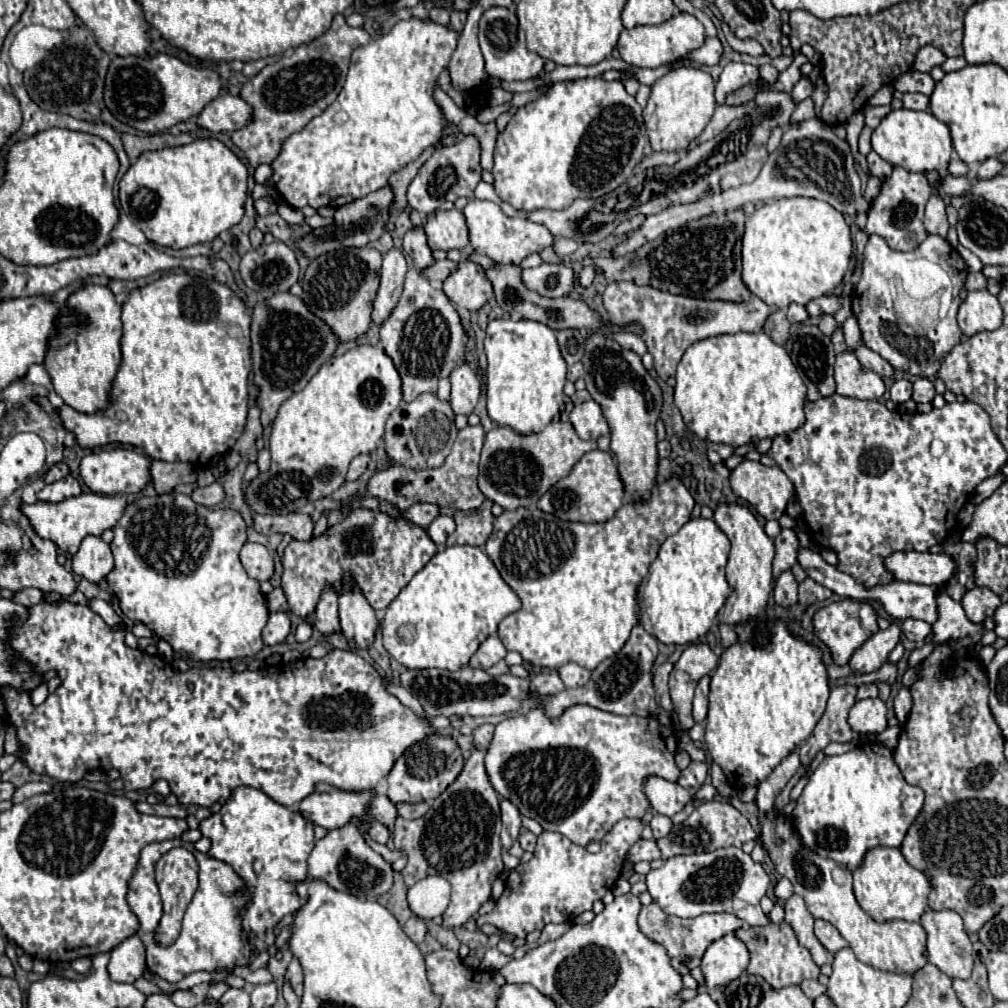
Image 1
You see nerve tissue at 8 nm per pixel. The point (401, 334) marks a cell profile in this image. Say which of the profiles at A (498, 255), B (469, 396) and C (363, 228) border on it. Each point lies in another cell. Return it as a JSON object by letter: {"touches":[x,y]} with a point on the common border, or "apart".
{"A":"apart","B":{"touches":[454,367]},"C":"apart"}

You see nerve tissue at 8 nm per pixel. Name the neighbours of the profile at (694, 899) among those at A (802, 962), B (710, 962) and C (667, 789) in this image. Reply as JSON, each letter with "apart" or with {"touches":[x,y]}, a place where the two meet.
{"A":{"touches":[758,925]},"B":"apart","C":"apart"}

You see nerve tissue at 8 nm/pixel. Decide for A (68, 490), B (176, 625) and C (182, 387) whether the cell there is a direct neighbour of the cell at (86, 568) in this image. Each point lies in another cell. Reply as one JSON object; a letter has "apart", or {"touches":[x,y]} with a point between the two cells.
{"A":"apart","B":{"touches":[113,560]},"C":"apart"}

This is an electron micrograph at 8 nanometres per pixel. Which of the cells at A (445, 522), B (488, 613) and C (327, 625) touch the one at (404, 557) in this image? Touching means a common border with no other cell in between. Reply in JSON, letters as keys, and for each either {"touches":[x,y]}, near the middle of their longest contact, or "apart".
{"A":{"touches":[432,540]},"B":{"touches":[410,580]},"C":{"touches":[322,592]}}

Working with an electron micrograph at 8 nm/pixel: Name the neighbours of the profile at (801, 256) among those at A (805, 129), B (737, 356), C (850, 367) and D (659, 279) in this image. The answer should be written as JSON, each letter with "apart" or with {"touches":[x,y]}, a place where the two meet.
{"A":{"touches":[813,198]},"B":"apart","C":"apart","D":{"touches":[743,229]}}

